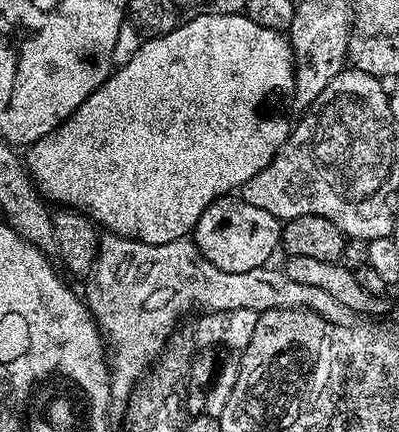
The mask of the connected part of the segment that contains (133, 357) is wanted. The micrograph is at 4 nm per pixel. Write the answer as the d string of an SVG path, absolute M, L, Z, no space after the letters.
M106 234L99 239L98 253L96 254L96 262L90 270L88 279L85 281L86 292L84 291L84 299L87 308L94 316L94 321L98 323L98 329L101 330L105 343L107 345L114 344L108 352L108 363L110 365L110 398L115 405L125 405L143 375L150 371L152 365L162 355L166 341L174 335L174 329L179 327L180 320L178 316L182 316L185 312L194 312L193 314L201 314L204 312L215 312L216 310L240 310L247 308L253 312L267 312L273 308L305 308L314 312L318 316L323 316L328 322L333 324L349 324L352 320L352 314L344 306L340 306L340 302L336 302L336 298L332 298L332 294L327 294L325 290L319 290L317 286L300 286L300 282L292 282L292 278L288 278L285 271L274 269L274 266L264 268L253 268L252 270L244 270L243 272L229 272L228 270L220 270L216 266L212 266L212 262L208 262L208 258L204 258L204 254L194 245L193 239L187 238L177 240L176 242L164 242L163 244L149 244L143 240L130 240L126 236L116 236Z

